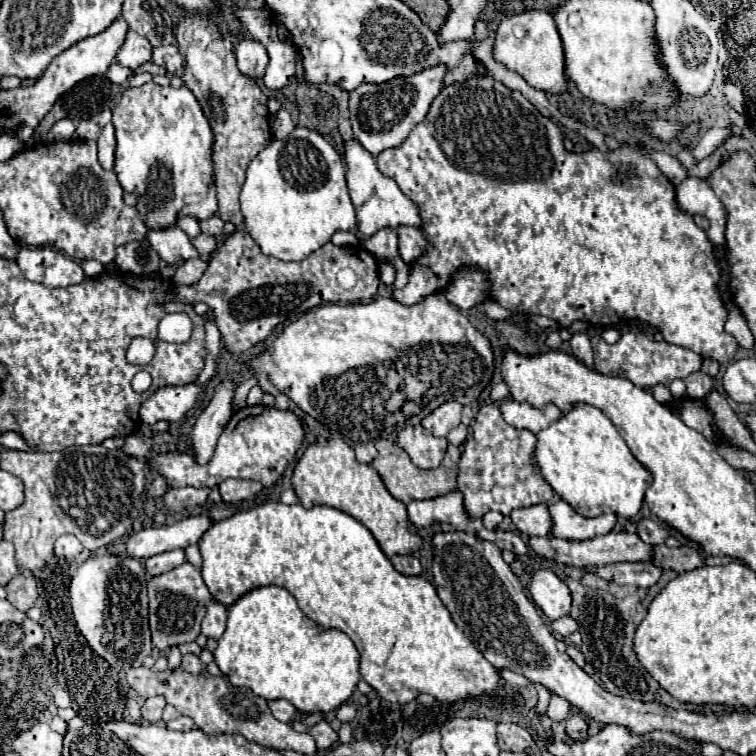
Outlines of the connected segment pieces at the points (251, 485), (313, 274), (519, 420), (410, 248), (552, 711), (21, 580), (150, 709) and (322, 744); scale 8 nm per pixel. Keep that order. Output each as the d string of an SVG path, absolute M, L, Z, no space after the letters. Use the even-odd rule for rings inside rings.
M225 479L219 485L219 491L225 503L239 503L245 499L253 499L255 495L261 493L261 489L263 489L261 483L245 481L245 479Z
M235 231L233 235L223 239L219 249L211 255L209 267L205 269L203 277L195 285L177 287L173 299L179 303L187 303L187 305L195 305L199 301L207 303L215 315L215 323L217 323L219 331L223 333L223 343L227 345L227 349L231 349L233 353L241 353L241 351L247 351L251 345L267 339L269 333L285 319L299 317L305 311L309 311L321 303L353 303L353 301L373 299L377 293L377 285L379 285L379 263L367 249L351 246L337 247L333 243L325 243L321 249L311 253L307 259L303 259L299 263L285 263L281 259L263 255L263 251L259 249L259 245L253 241L253 237L249 233ZM343 267L351 267L357 273L357 283L353 289L343 289L337 283L337 273Z
M505 399L505 401L501 401L499 407L503 413L503 419L509 425L513 425L517 429L529 429L531 433L539 433L541 429L549 427L551 423L555 423L563 417L563 413L555 405L535 409L527 403L517 403L513 399Z
M397 227L399 231L399 254L407 265L417 261L429 249L429 241L417 227Z
M551 695L551 703L549 703L549 709L547 709L547 717L551 721L565 721L569 715L569 705L563 697L557 697L557 695Z
M15 575L7 585L7 601L17 607L19 611L27 611L29 607L33 607L35 599L37 599L37 583L35 577L31 575Z
M161 695L147 697L145 703L143 703L143 707L141 707L141 715L143 715L145 721L157 723L157 721L161 721L163 707L165 707L165 697L161 697Z
M321 721L321 723L317 723L317 725L311 727L311 737L315 739L319 751L327 751L333 743L339 741L337 733L335 733L335 731L329 727L329 723L325 723L325 721Z

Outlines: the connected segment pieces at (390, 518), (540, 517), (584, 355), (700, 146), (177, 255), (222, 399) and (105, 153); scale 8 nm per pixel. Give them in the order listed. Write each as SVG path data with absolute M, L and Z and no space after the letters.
M327 439L325 443L309 445L293 471L291 481L305 509L313 505L327 505L355 517L373 533L387 557L409 555L423 547L423 539L415 533L403 501L395 499L387 491L379 473L371 465L355 459L353 449L343 439Z
M545 503L511 511L511 521L527 537L549 535L549 509Z
M583 332L573 333L571 337L571 349L575 353L577 359L581 359L585 365L593 367L593 351L591 351L591 343L589 343L589 337L583 335Z
M717 127L709 129L709 131L699 139L699 143L691 149L695 161L701 161L701 159L705 159L707 155L711 155L711 153L715 151L715 147L717 147L719 143L723 143L725 139L727 139L727 129L717 129Z
M179 227L163 229L163 231L149 231L149 243L159 253L159 257L167 261L169 265L179 265L187 259L199 257L191 239Z
M223 379L215 385L213 397L209 405L201 411L197 417L197 423L191 431L191 449L195 451L195 457L201 465L209 461L213 455L213 449L217 445L217 437L221 435L221 429L227 425L229 417L233 415L233 391L237 383L231 379Z
M111 123L101 129L97 145L99 145L99 163L101 163L101 167L105 170L112 170L117 141L115 141L115 129L113 129Z

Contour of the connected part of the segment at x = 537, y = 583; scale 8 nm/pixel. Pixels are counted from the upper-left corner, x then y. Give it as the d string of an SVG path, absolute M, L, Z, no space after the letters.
M541 569L531 579L531 597L541 607L541 611L553 621L567 617L571 611L569 587L547 569Z

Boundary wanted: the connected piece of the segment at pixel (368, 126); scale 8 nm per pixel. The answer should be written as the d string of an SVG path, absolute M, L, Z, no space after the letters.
M435 65L423 69L409 77L395 77L381 85L363 83L355 91L351 91L349 109L351 109L351 125L357 141L371 153L377 155L383 149L401 145L409 131L421 123L429 111L429 105L443 89L443 75L447 73L447 65Z

